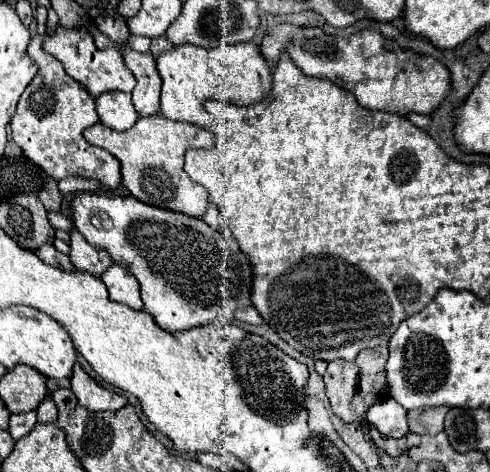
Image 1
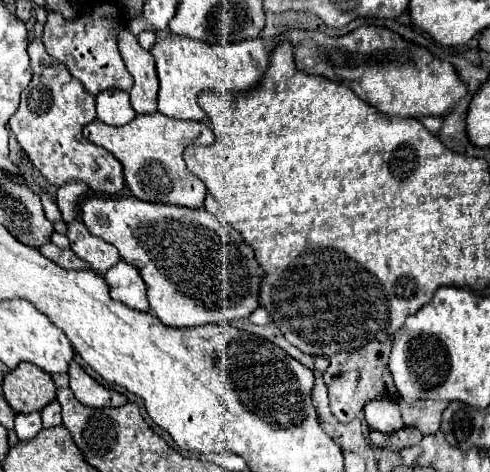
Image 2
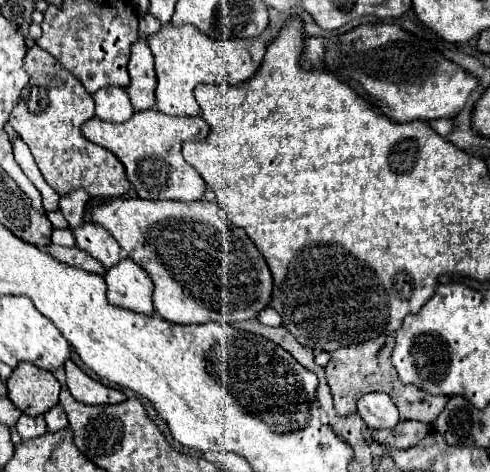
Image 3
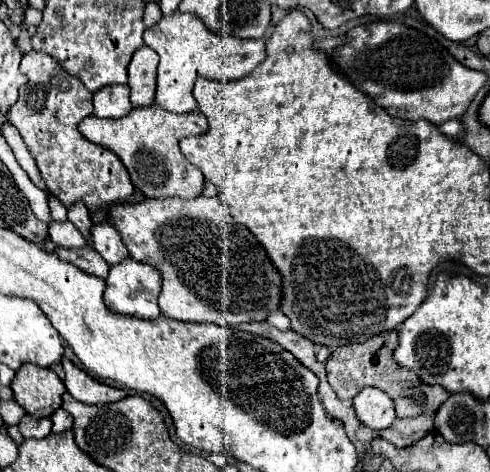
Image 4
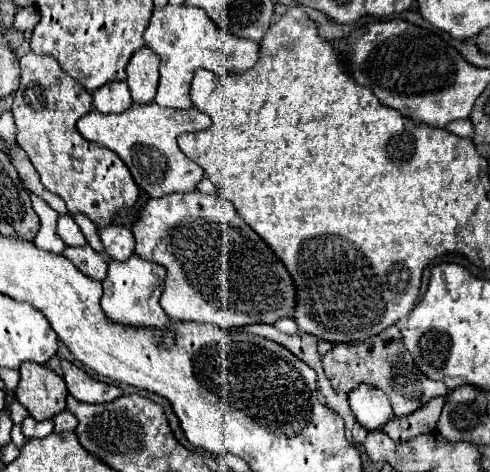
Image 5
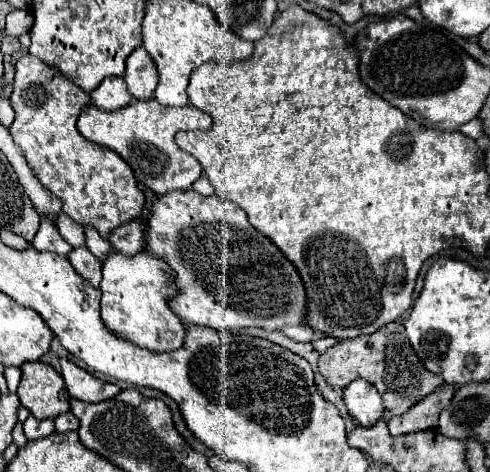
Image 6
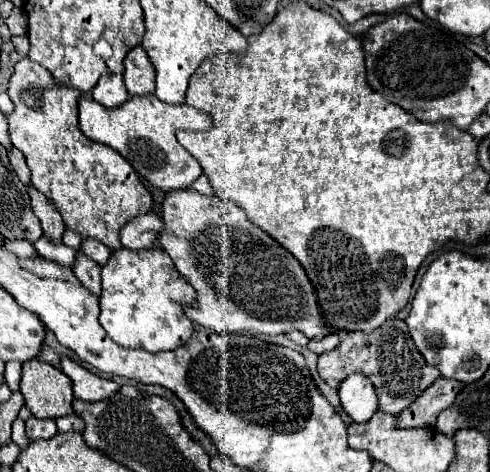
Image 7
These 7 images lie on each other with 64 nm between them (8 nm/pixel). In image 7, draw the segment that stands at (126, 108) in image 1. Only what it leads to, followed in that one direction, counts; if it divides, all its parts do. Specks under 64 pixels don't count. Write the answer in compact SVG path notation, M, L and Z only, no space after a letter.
M104 74L96 88L92 90L90 94L98 104L106 106L106 108L116 108L120 104L124 104L130 96L126 92L126 86L124 86L124 80L122 80L122 74Z

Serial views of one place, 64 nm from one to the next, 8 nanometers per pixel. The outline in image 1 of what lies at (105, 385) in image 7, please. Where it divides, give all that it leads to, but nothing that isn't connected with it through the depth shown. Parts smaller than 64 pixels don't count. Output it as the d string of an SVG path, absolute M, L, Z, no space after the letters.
M76 362L74 364L74 374L72 374L72 392L76 394L78 402L88 408L88 410L96 410L96 412L102 412L102 410L120 410L126 406L126 398L112 392L112 390L106 390L104 386L96 384L84 370L82 366Z

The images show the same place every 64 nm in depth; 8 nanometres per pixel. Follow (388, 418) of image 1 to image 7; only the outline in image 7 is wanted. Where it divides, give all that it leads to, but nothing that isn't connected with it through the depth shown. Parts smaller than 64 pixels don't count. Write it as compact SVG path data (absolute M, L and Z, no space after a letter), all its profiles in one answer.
M360 374L348 376L348 380L340 384L338 394L344 412L354 422L368 422L378 410L378 396L372 388L372 382L366 376Z

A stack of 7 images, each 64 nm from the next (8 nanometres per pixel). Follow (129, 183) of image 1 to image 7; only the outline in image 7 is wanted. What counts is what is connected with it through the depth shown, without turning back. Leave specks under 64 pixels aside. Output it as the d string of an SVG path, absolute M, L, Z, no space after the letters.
M154 94L132 96L130 100L126 100L126 104L118 108L104 108L88 96L82 96L78 126L90 140L106 144L114 148L120 156L124 156L142 180L150 182L158 190L170 192L176 188L188 188L202 174L202 168L194 160L194 156L190 156L190 152L186 152L186 148L178 144L176 133L207 131L212 126L212 118L206 112L200 112L188 104L164 104Z

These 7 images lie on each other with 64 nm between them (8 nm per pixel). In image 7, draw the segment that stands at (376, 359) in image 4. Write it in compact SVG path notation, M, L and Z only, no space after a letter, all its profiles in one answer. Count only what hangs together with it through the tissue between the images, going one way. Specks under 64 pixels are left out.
M400 318L386 320L376 332L364 334L364 332L340 332L340 344L322 354L318 360L318 372L330 386L340 386L340 382L360 372L370 378L370 382L376 388L380 410L390 414L400 414L404 408L408 408L430 384L436 382L440 372L436 368L424 364L424 358L412 344L412 338L408 336L408 326Z

